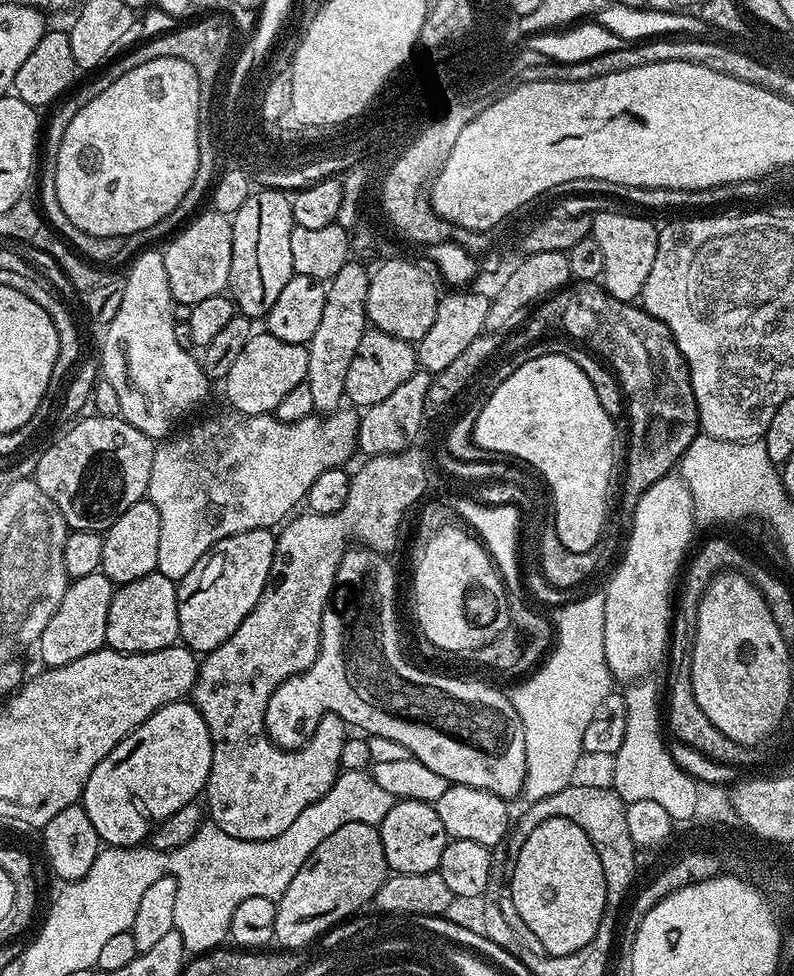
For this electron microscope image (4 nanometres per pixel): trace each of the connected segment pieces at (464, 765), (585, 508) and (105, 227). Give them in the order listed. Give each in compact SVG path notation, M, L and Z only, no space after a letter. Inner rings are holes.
M363 546L349 547L344 553L336 571L337 585L322 610L318 658L299 676L282 682L270 694L270 702L266 702L264 731L269 741L289 750L303 748L306 733L317 731L322 717L331 714L342 718L345 725L361 728L369 737L381 736L406 746L412 758L442 775L449 784L474 786L506 801L519 797L527 772L526 735L511 699L480 680L439 676L404 660L396 649L400 644L396 629L396 572L388 559L385 553Z
M552 352L512 368L505 375L482 406L472 436L484 454L499 454L523 462L539 473L552 491L551 507L556 516L558 538L567 550L588 552L599 545L608 520L608 483L612 480L612 443L616 440L616 428L612 424L615 424L614 418L602 410L602 402L598 402L598 394L594 394L594 386L590 386L590 378L586 378L570 358Z
M154 58L154 62L145 62L134 70L126 70L122 78L110 82L107 90L102 90L98 98L86 102L82 110L66 126L66 134L62 134L62 146L58 146L58 170L56 171L56 197L70 222L78 226L78 230L86 230L86 234L95 236L121 236L134 234L138 230L146 230L162 222L166 214L170 214L182 202L186 190L194 182L194 174L198 170L198 136L199 136L199 82L198 74L194 74L194 66L190 62L182 62L182 58Z

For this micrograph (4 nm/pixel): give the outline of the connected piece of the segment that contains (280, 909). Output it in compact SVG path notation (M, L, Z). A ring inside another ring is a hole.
M346 822L306 858L290 886L276 900L274 940L284 950L304 950L329 929L355 917L363 904L371 905L377 890L390 875L377 825Z

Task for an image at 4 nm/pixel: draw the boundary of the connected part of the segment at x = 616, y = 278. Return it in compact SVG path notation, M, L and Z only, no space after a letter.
M600 212L592 216L591 236L602 250L602 287L614 298L635 301L644 289L650 266L654 266L654 254L658 250L660 237L657 225L652 225L644 216L627 216L624 212Z

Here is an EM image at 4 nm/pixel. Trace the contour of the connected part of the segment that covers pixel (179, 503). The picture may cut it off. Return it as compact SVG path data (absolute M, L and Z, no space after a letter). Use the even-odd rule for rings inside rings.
M228 410L225 416L212 416L157 443L146 497L158 510L162 522L156 571L178 582L190 574L190 570L194 570L194 562L198 562L198 558L202 558L202 554L209 552L222 538L246 530L272 530L287 521L293 515L292 507L299 500L301 503L307 497L310 486L314 486L314 478L318 478L322 470L347 465L352 451L357 451L356 435L360 422L355 411L344 411L337 410L323 418L313 414L305 420L287 424L272 414L242 416L235 410Z

